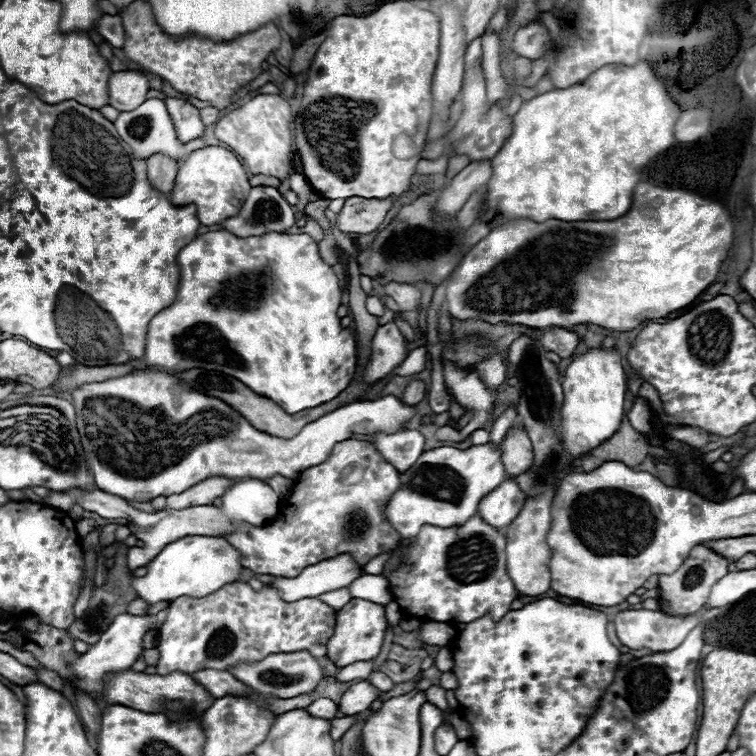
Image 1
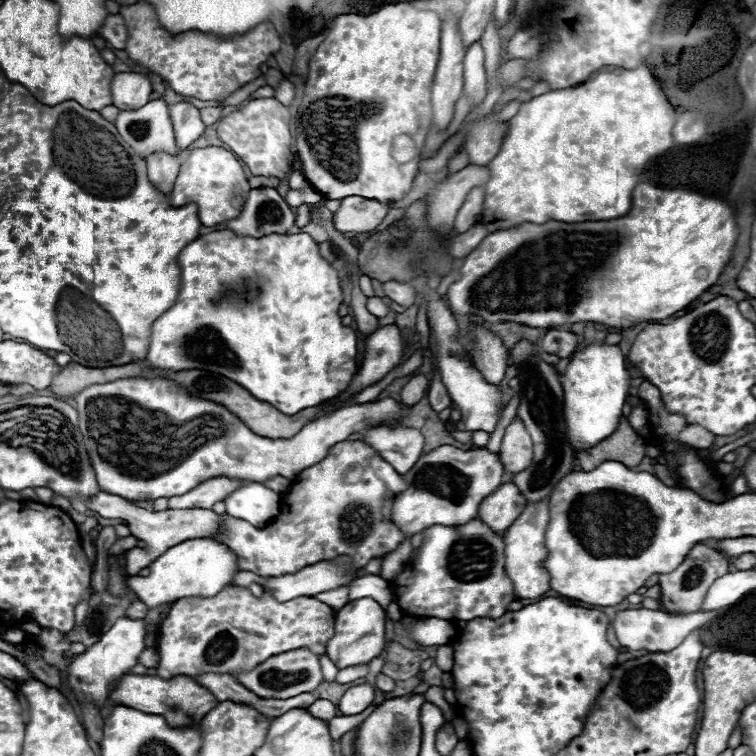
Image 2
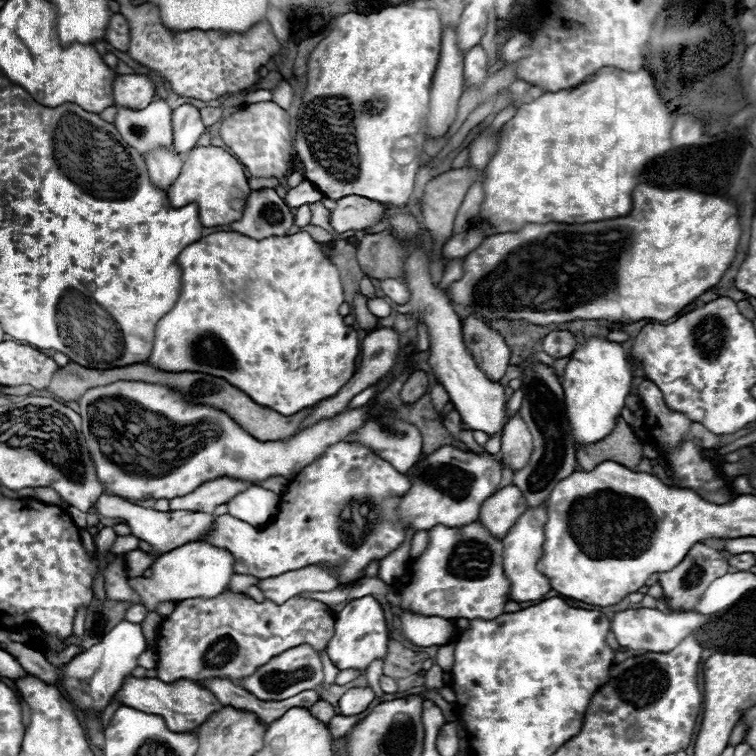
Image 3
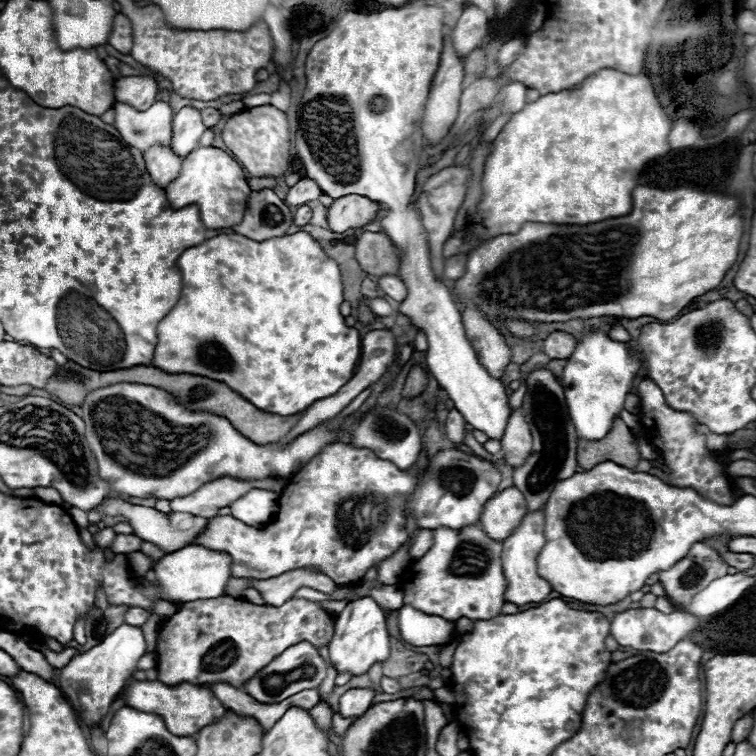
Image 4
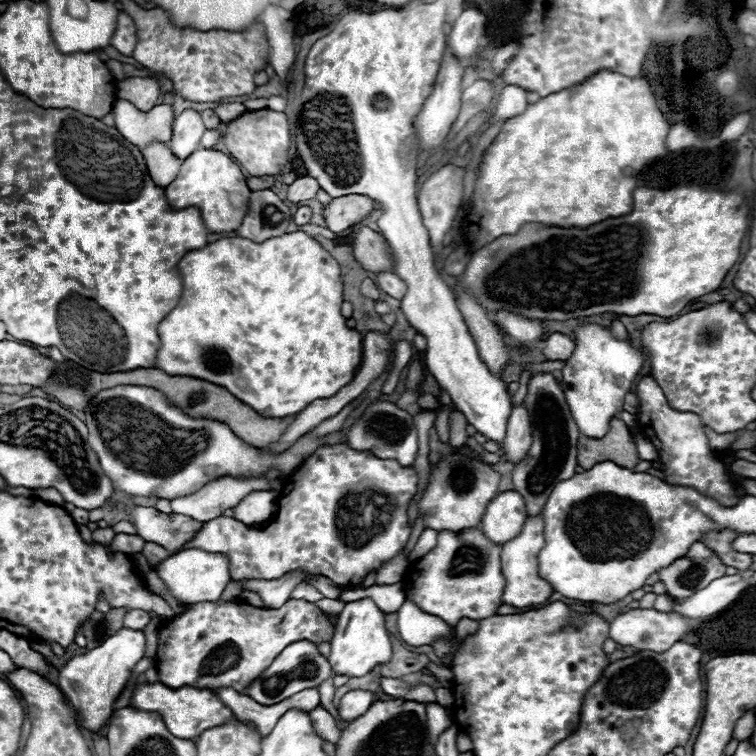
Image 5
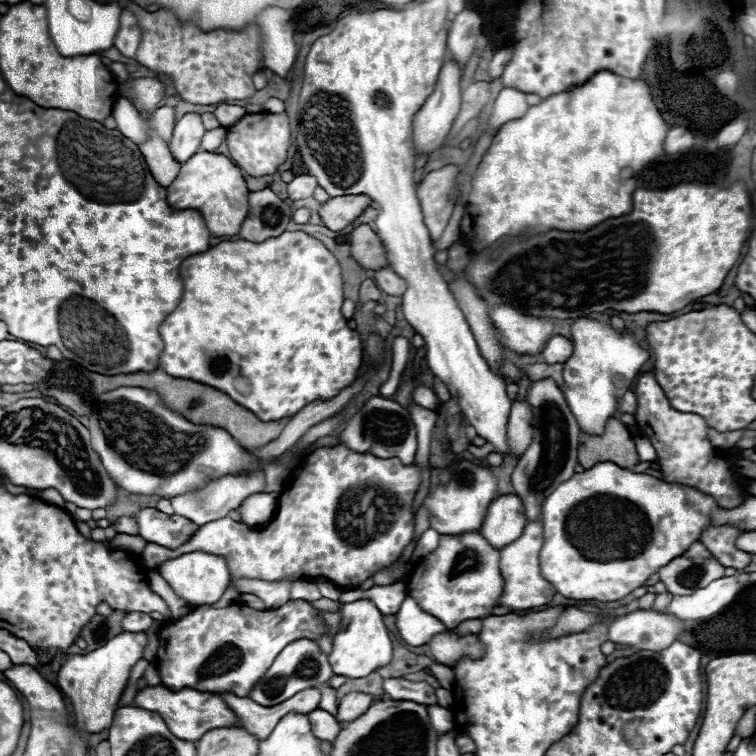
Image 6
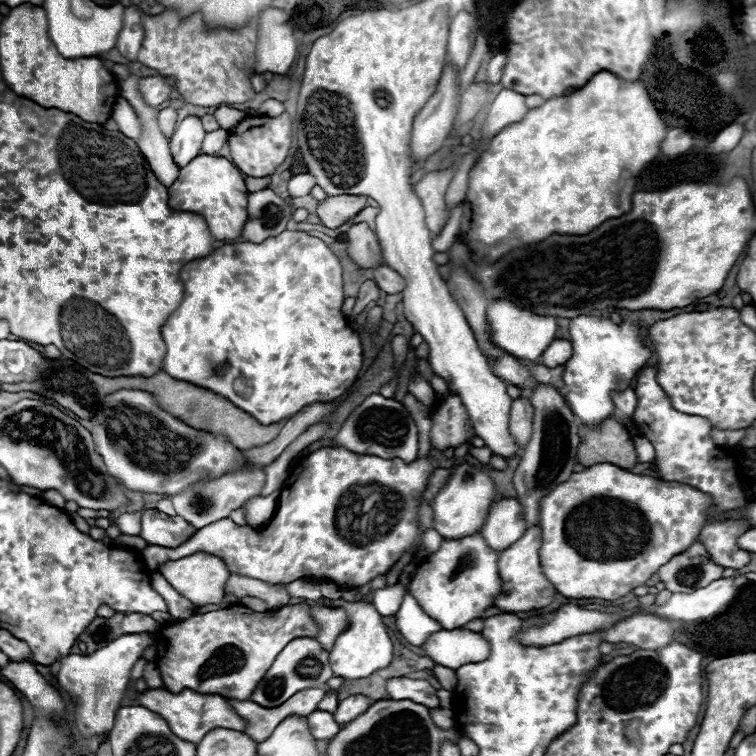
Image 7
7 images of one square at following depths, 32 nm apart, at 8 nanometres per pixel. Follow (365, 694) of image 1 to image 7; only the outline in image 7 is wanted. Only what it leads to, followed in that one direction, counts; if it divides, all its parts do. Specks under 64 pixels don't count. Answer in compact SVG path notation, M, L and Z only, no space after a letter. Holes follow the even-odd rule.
M352 694L352 696L348 696L348 698L344 698L344 700L338 702L338 708L334 712L334 720L338 724L348 724L356 716L364 714L370 708L370 704L372 702L370 702L368 696L364 696L364 694Z

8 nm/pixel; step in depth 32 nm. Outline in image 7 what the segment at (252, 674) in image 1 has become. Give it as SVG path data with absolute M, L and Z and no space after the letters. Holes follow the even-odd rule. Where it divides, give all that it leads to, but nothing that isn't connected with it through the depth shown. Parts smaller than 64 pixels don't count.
M300 638L300 640L292 640L292 644L288 644L280 656L276 656L272 668L264 674L264 678L258 682L258 686L252 692L252 700L260 706L272 708L276 704L282 704L284 700L288 700L290 696L294 696L296 692L304 690L304 688L318 688L322 684L326 684L332 678L332 668L330 668L330 660L328 660L328 652L324 652L318 644L318 640L312 638Z

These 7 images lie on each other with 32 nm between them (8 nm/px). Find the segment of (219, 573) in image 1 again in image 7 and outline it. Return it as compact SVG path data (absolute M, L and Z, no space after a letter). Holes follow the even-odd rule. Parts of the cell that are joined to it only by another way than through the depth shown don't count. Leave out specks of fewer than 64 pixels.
M206 552L168 560L158 568L158 572L178 594L196 606L218 604L224 598L224 586L230 576L226 562Z

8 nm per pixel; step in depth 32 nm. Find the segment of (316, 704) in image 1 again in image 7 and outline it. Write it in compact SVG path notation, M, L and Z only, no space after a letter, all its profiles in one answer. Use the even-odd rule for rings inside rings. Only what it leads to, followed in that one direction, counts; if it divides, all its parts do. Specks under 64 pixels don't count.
M314 710L312 714L308 714L308 726L310 726L310 732L316 740L332 740L342 728L334 720L334 716L324 710Z

